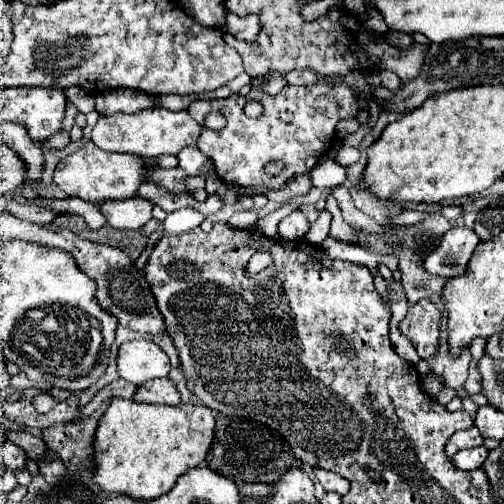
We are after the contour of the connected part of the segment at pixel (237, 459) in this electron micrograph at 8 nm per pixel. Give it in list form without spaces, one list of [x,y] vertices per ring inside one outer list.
[[[216,416],[216,430],[210,454],[206,462],[212,470],[224,474],[234,482],[260,482],[260,484],[274,484],[282,474],[292,466],[294,452],[290,444],[266,424],[234,418],[234,416]]]

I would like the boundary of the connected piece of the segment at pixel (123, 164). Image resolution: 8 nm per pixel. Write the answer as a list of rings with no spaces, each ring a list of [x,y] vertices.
[[[86,142],[78,152],[62,158],[54,170],[54,182],[68,194],[78,196],[88,202],[102,202],[102,200],[124,200],[132,198],[142,184],[142,180],[148,176],[154,168],[175,168],[178,166],[176,156],[164,154],[160,158],[138,158],[134,154],[118,154],[118,152],[106,152],[94,146],[94,142]]]

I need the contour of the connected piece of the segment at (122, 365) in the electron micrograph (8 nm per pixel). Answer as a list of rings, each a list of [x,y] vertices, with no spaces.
[[[132,340],[118,350],[118,374],[120,378],[144,384],[150,378],[162,378],[170,372],[168,354],[152,340]]]

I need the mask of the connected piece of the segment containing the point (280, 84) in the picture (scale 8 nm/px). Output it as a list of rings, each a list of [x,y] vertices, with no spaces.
[[[268,72],[266,76],[268,76],[266,80],[262,80],[262,76],[252,78],[252,86],[260,88],[262,92],[272,94],[272,96],[278,94],[278,92],[284,88],[284,74],[282,74],[282,72]]]

